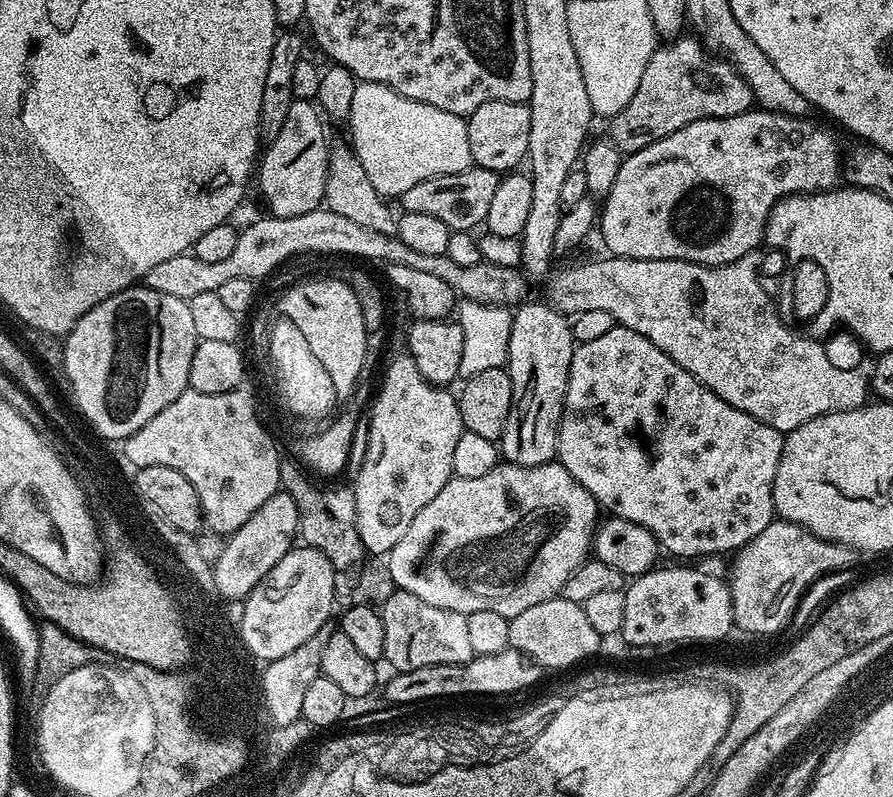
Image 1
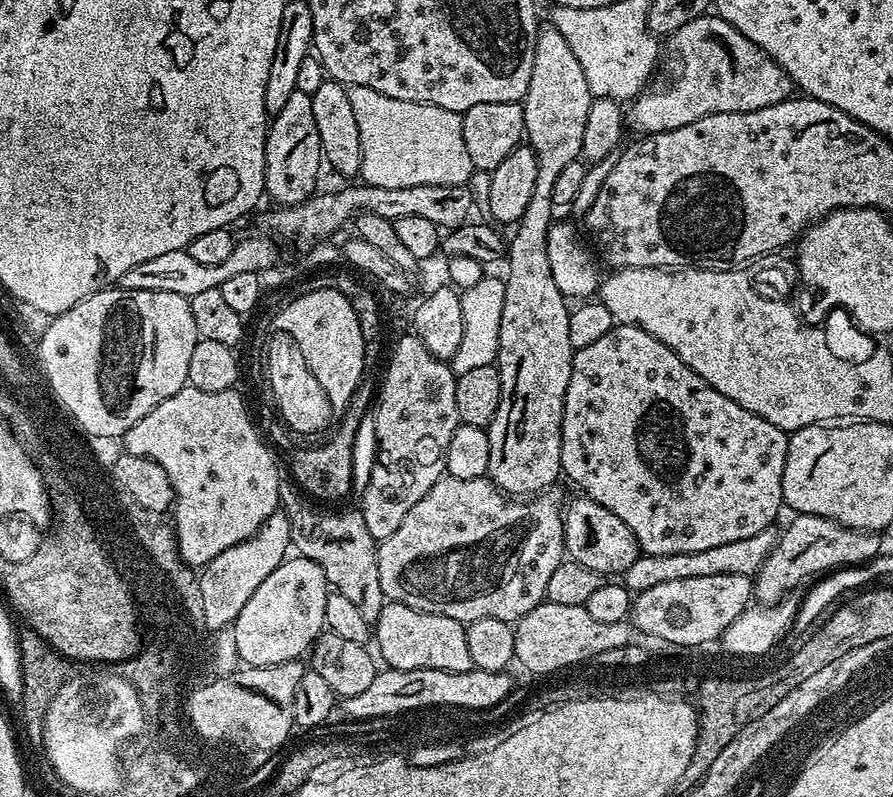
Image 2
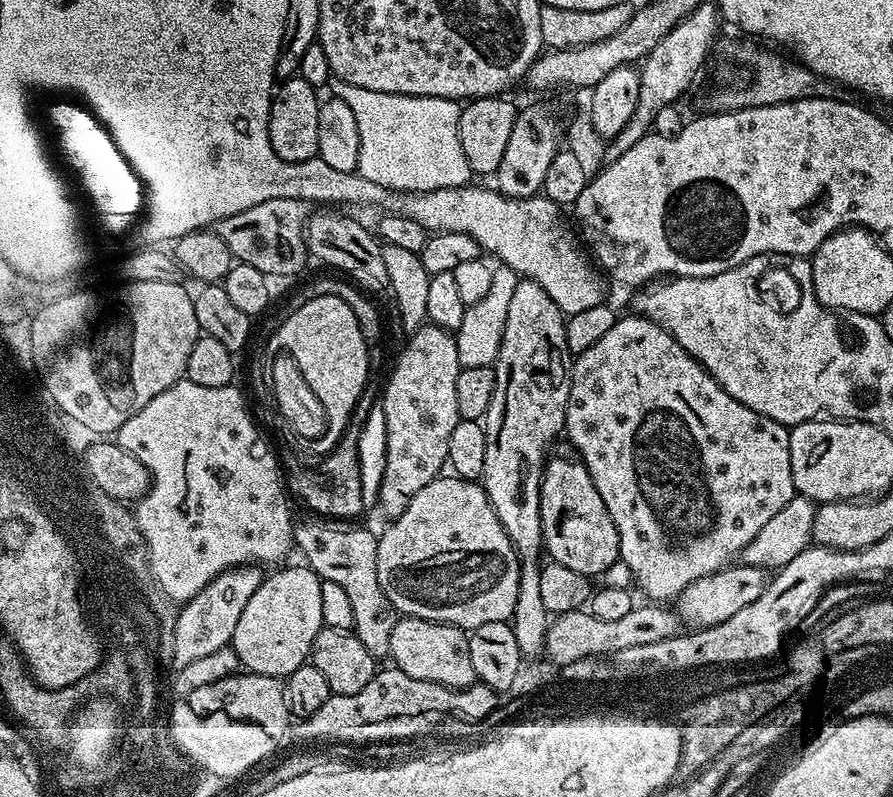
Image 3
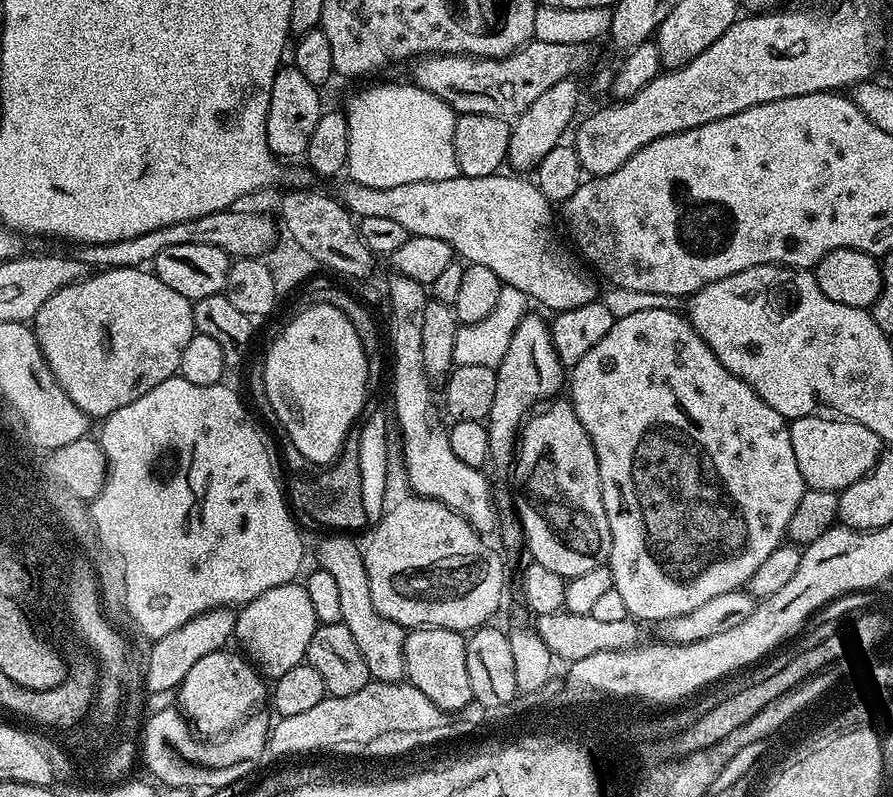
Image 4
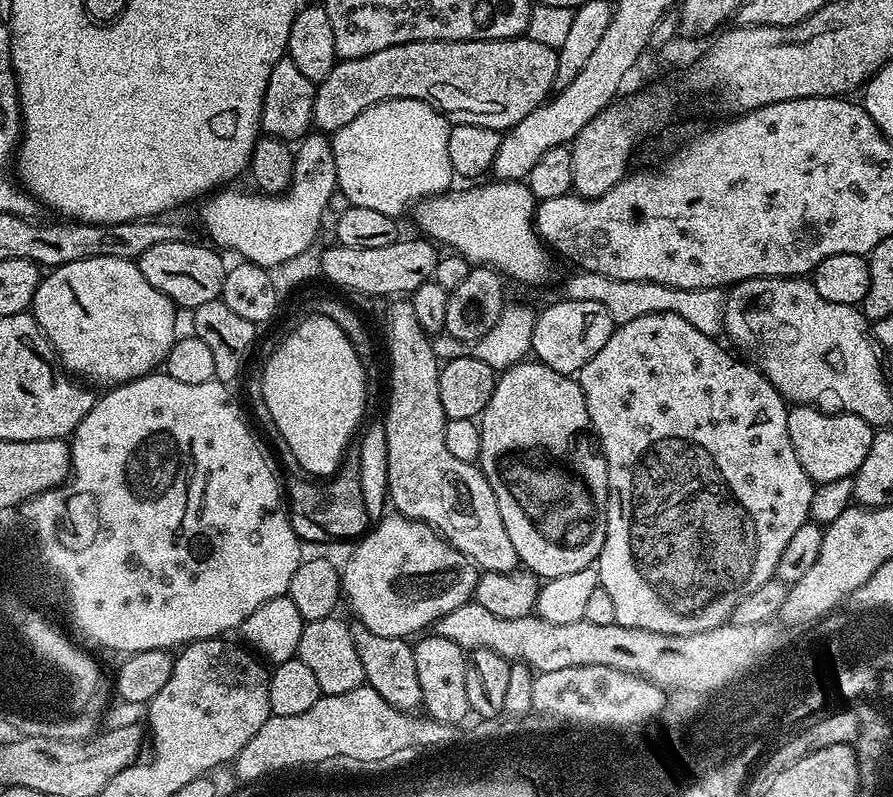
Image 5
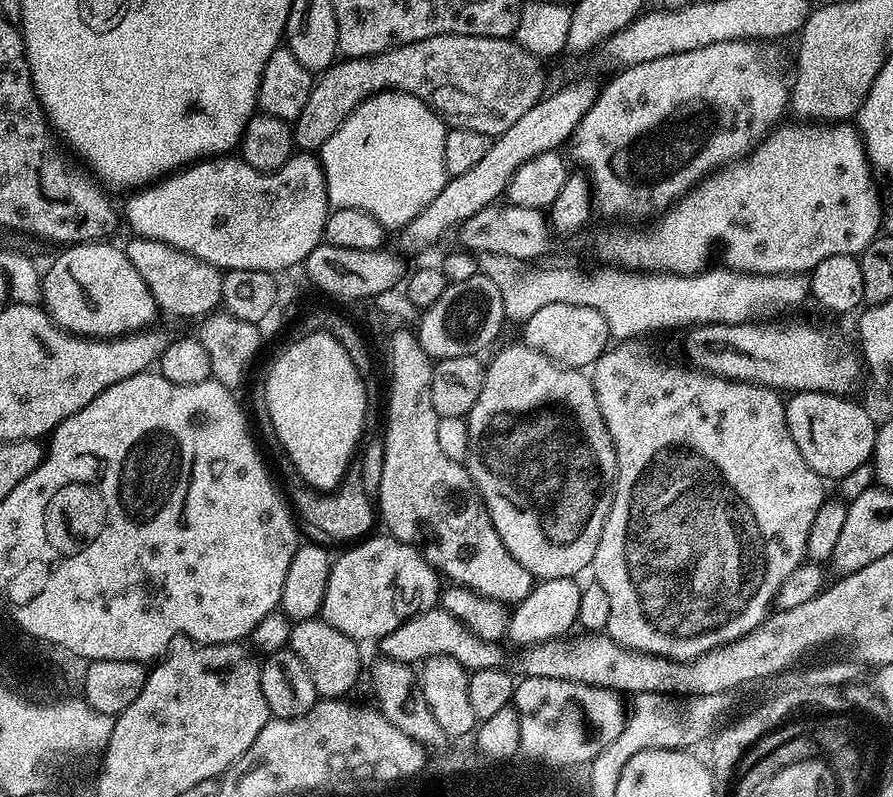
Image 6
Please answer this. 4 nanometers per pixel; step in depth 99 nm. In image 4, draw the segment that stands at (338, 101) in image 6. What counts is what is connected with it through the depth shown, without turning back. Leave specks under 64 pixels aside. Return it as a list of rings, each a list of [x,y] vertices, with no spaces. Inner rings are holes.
[[[535,38],[516,52],[497,60],[483,56],[421,56],[411,65],[416,87],[442,98],[457,114],[490,114],[515,118],[531,106],[550,86],[579,77],[592,64],[593,49],[587,44],[542,42]]]

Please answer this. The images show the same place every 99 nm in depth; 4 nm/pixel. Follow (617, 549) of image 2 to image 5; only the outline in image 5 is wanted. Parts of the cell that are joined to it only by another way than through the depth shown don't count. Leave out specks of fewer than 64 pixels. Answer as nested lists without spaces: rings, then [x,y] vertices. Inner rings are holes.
[[[521,362],[496,377],[494,394],[478,417],[478,467],[494,490],[502,526],[510,534],[517,561],[537,578],[553,580],[595,565],[604,545],[604,510],[608,495],[606,458],[594,439],[579,379],[563,376],[539,362]]]

